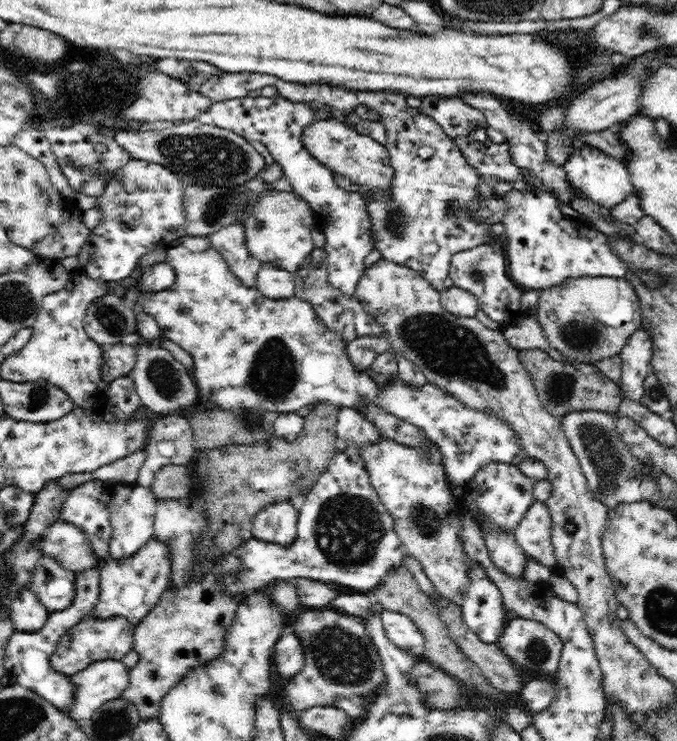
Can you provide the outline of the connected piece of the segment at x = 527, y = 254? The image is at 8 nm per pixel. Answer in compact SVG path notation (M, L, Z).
M531 188L530 191L524 192L512 189L502 197L508 206L507 214L503 216L501 224L505 226L504 247L509 277L521 288L526 287L532 290L540 288L543 291L560 284L567 278L585 276L628 277L628 265L612 250L608 237L603 232L595 230L584 220L578 221L564 216L556 204L558 198L550 193L542 192L538 188L535 190Z

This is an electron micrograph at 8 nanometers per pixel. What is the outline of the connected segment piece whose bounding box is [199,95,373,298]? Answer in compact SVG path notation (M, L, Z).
M246 95L242 98L225 101L213 101L209 109L201 115L199 120L203 120L209 125L218 126L224 130L231 130L243 136L248 142L258 140L268 148L275 162L280 164L283 177L292 185L293 193L310 205L314 217L317 219L315 226L325 234L326 244L323 249L327 252L327 277L329 283L344 294L355 298L357 284L365 272L364 258L373 249L373 226L370 226L369 214L366 212L365 197L360 192L348 192L340 188L336 182L336 174L326 165L317 161L302 144L302 128L308 124L319 120L316 116L318 108L326 108L335 118L340 118L340 111L329 109L326 105L316 102L296 103L283 96L274 95L270 97L258 96L250 97Z

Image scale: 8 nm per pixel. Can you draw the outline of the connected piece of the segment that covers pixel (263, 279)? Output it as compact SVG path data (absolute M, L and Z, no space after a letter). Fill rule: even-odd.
M262 262L261 270L257 274L256 288L271 299L290 298L295 294L293 273Z

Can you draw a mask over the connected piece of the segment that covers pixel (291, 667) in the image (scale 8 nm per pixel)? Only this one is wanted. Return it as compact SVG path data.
M294 631L287 635L282 634L275 648L271 650L271 655L278 667L277 672L288 680L296 677L304 668L305 656L302 644Z

